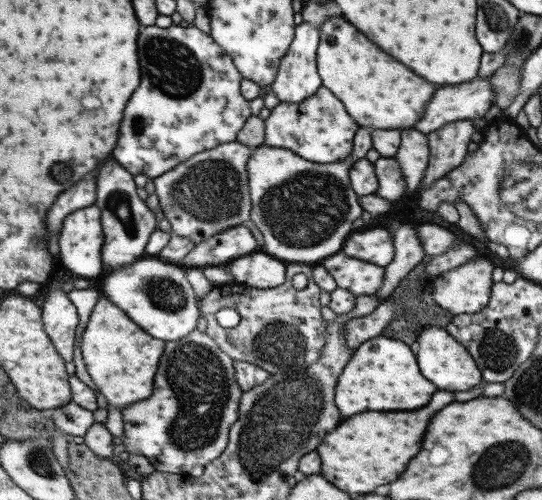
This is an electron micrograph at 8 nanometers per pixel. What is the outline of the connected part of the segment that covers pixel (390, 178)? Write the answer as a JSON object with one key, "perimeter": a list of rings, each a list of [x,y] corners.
{"perimeter":[[[381,157],[373,167],[375,167],[377,179],[379,179],[379,189],[377,189],[376,195],[394,203],[404,197],[408,187],[403,181],[403,171],[395,159]]]}

